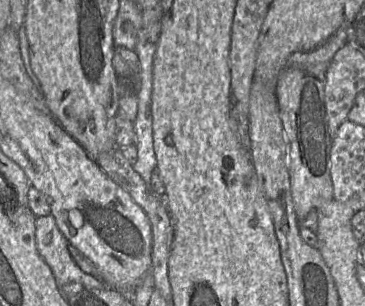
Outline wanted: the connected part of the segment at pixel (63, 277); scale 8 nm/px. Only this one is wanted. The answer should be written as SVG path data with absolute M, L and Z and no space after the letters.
M52 215L35 220L36 247L48 264L60 289L69 283L81 283L85 288L105 290L110 288L99 277L80 269L69 251L69 242L57 227Z

